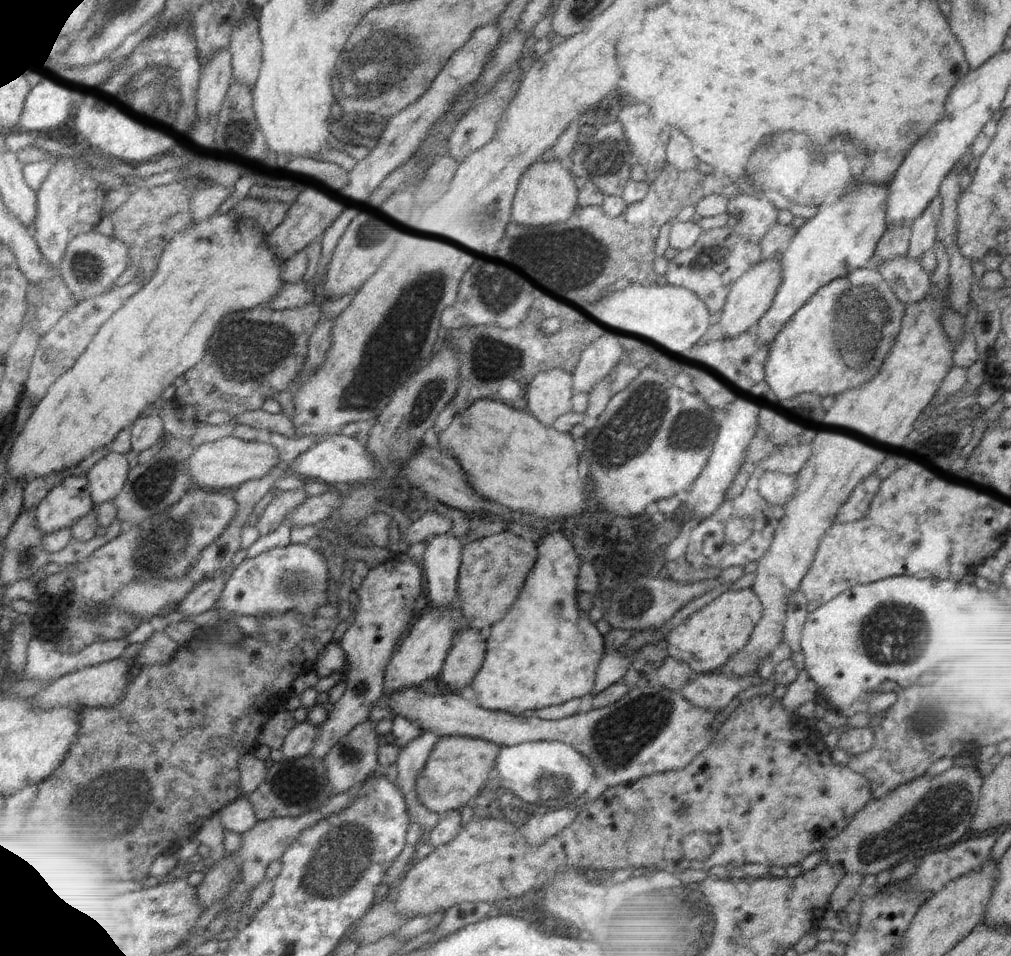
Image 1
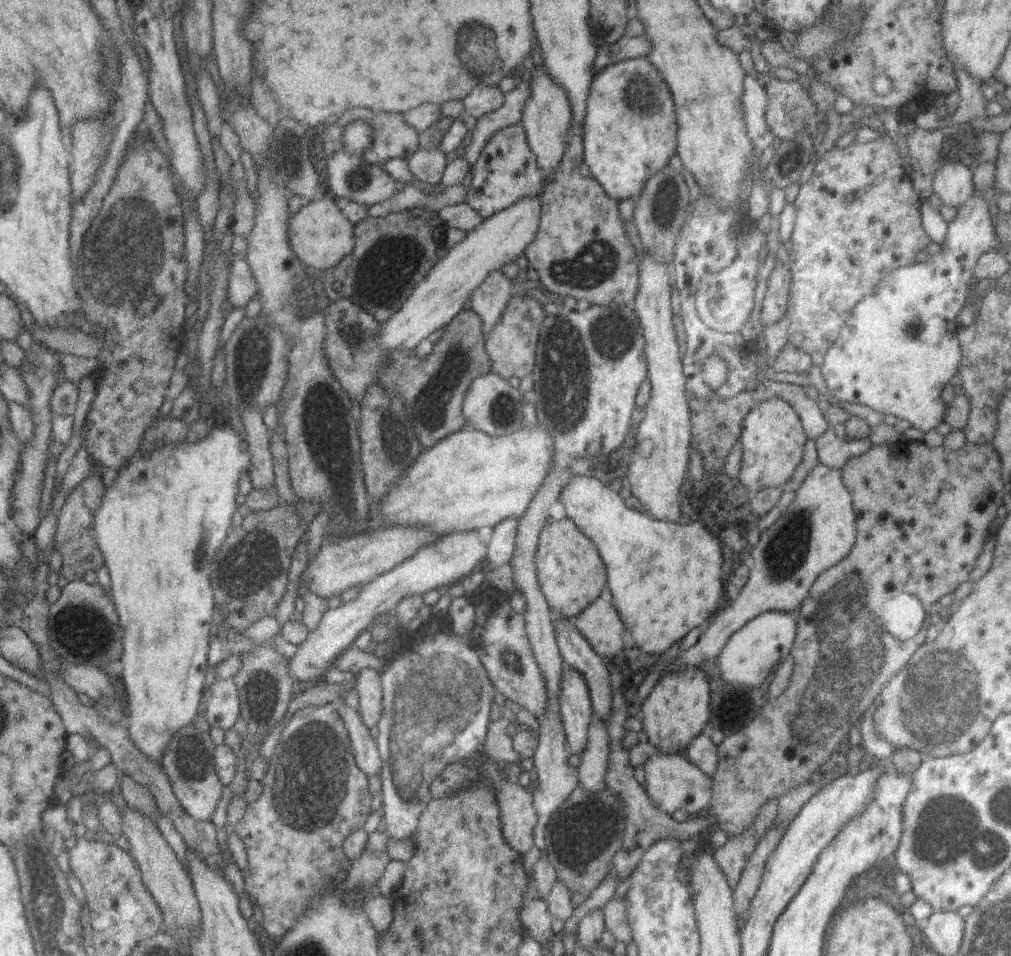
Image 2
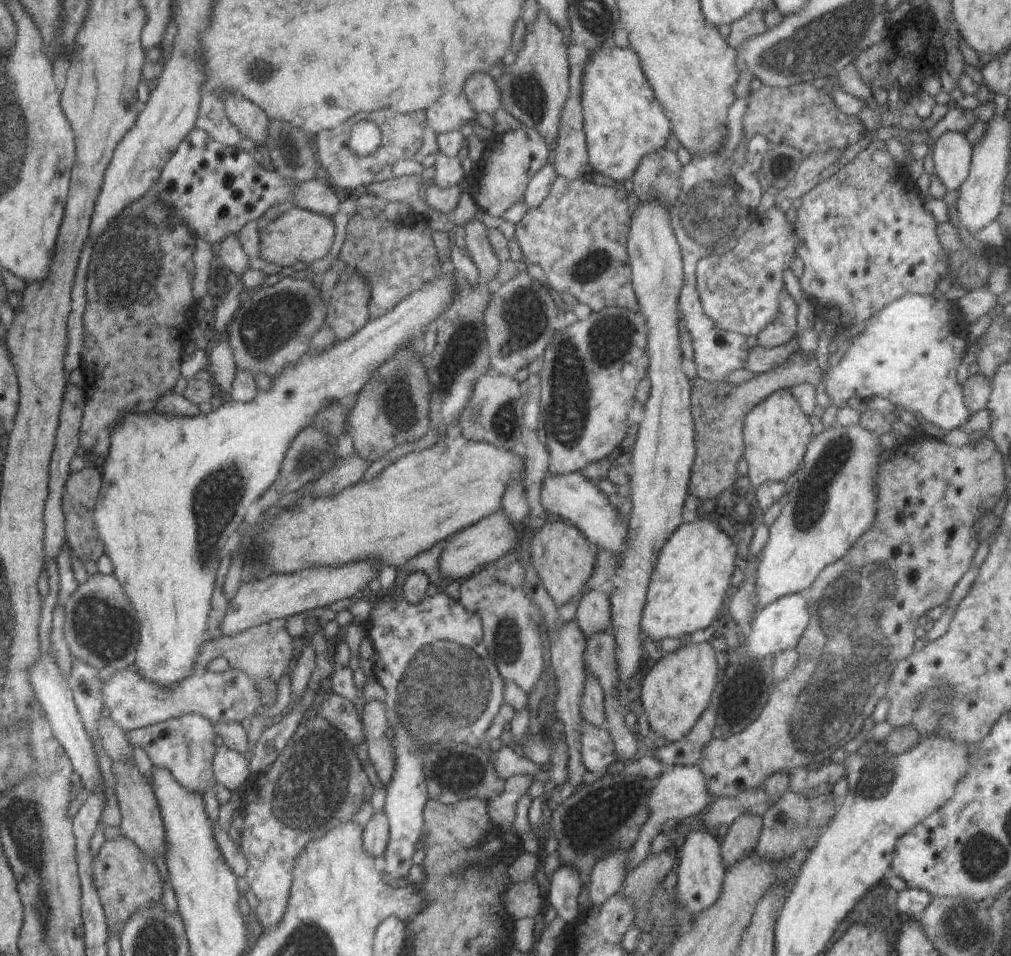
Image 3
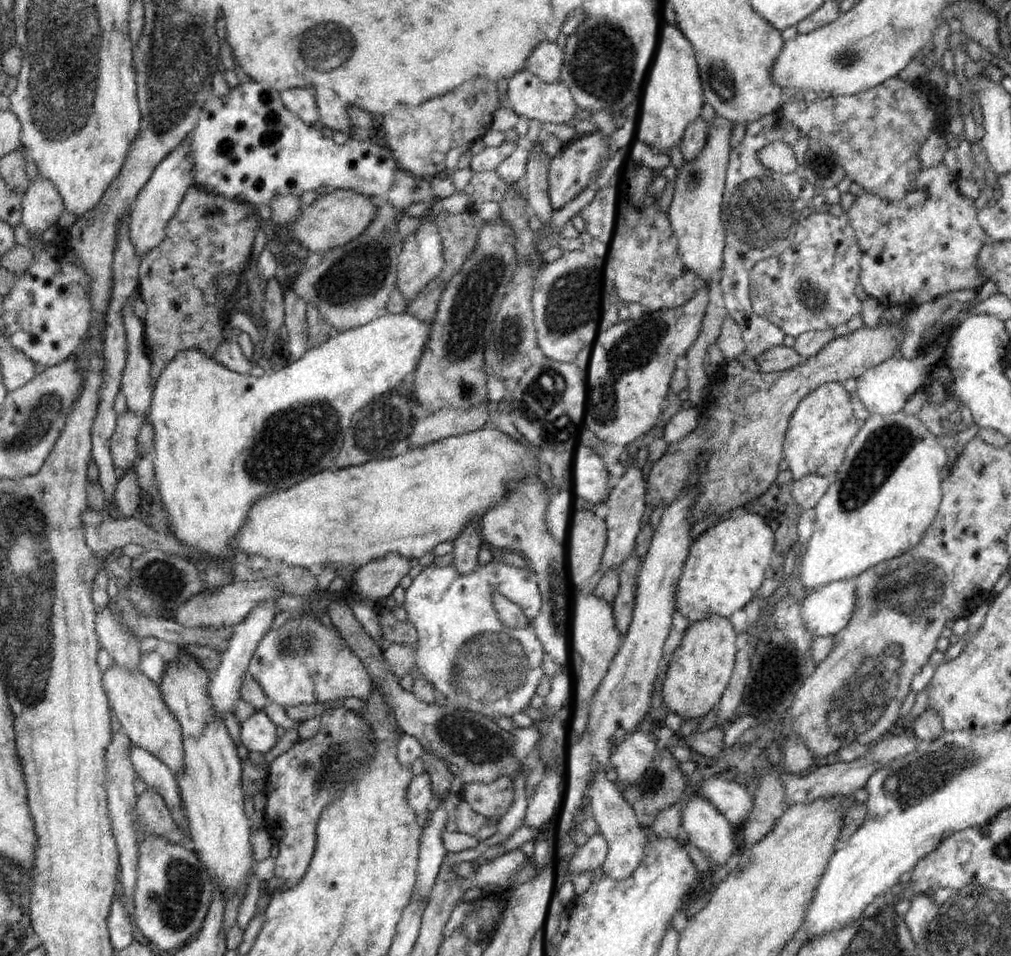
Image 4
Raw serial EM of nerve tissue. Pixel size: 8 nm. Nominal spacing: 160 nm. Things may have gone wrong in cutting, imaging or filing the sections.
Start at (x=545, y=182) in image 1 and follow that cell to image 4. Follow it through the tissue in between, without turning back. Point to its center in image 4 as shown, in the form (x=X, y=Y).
(x=337, y=219)

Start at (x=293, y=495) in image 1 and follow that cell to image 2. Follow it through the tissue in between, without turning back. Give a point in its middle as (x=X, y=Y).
(x=368, y=685)

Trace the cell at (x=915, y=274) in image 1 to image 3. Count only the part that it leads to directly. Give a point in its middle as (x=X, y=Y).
(x=572, y=162)

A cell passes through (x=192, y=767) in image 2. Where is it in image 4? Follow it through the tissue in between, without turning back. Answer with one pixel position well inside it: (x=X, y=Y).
(x=225, y=690)

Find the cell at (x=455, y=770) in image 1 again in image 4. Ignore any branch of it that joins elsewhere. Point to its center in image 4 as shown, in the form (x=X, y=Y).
(x=701, y=669)

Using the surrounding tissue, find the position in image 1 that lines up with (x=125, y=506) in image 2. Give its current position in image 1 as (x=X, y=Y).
(x=219, y=219)

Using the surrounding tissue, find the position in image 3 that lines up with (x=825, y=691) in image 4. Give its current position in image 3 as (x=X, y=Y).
(x=798, y=690)

